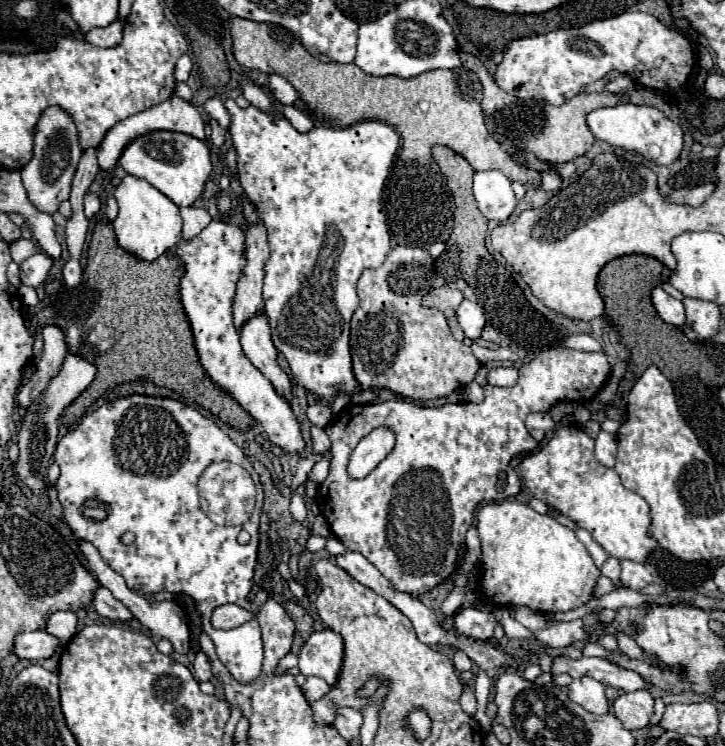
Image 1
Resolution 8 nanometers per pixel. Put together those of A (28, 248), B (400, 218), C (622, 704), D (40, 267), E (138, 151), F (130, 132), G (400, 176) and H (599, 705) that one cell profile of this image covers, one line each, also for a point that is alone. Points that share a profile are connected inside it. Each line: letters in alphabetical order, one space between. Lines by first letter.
A
B G
C
D
E
F
H

